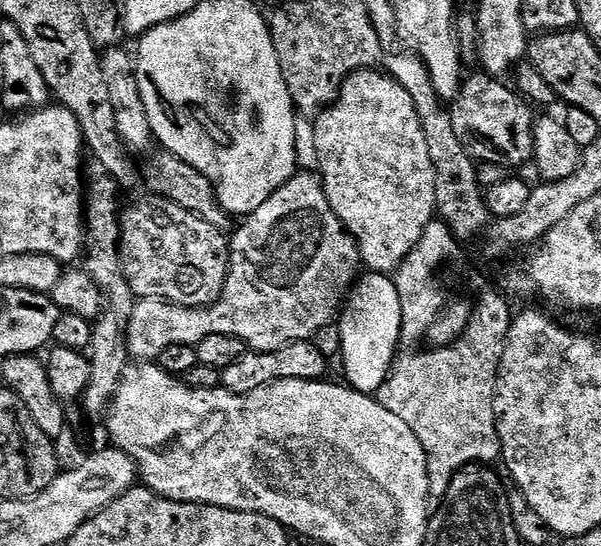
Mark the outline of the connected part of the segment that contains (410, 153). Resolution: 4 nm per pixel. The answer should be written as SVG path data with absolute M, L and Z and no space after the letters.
M381 69L357 70L342 81L337 100L313 122L314 154L322 169L322 186L326 189L329 213L339 218L343 228L354 237L362 266L367 271L376 274L394 272L412 248L426 238L426 229L436 218L436 176L412 97Z

